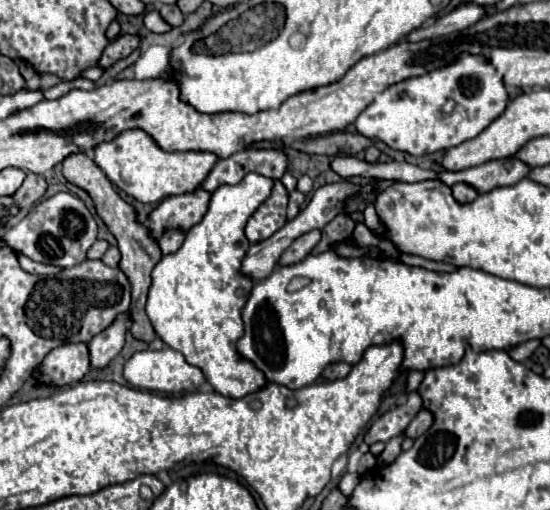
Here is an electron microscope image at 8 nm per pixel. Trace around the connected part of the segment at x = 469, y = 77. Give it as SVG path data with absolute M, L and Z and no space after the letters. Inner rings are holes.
M464 52L464 56L456 56L452 64L436 68L436 72L402 80L380 92L380 96L376 96L376 100L356 118L356 130L362 136L382 140L392 150L408 152L412 156L434 154L454 148L464 140L472 140L476 132L488 128L488 124L504 112L508 100L504 78L496 72L496 66L490 60L484 60L484 56L468 56L468 52ZM446 98L458 102L458 108L448 118L438 112Z

